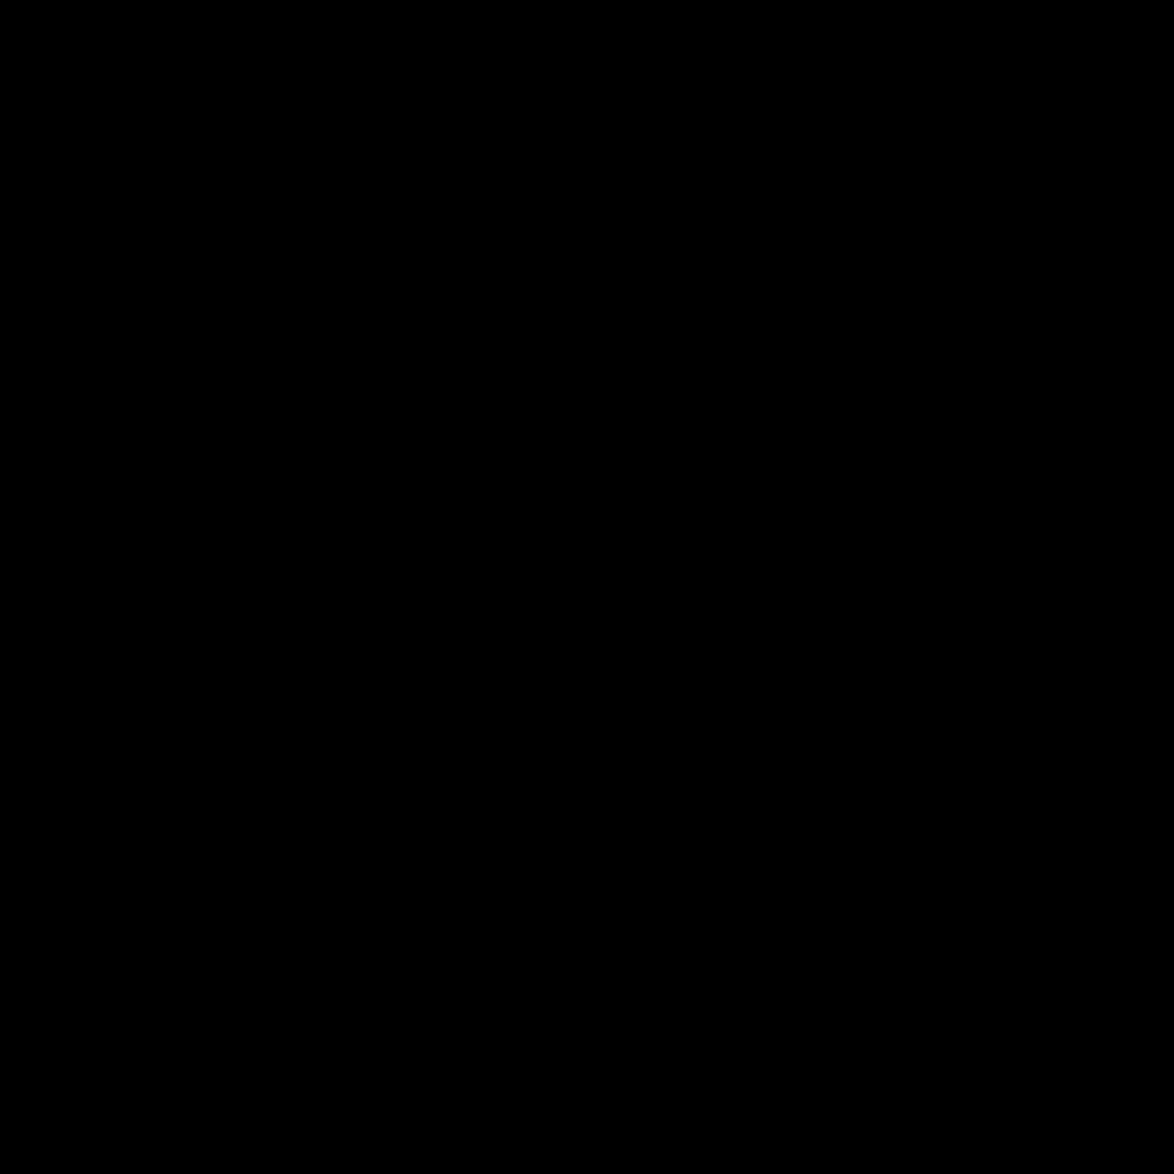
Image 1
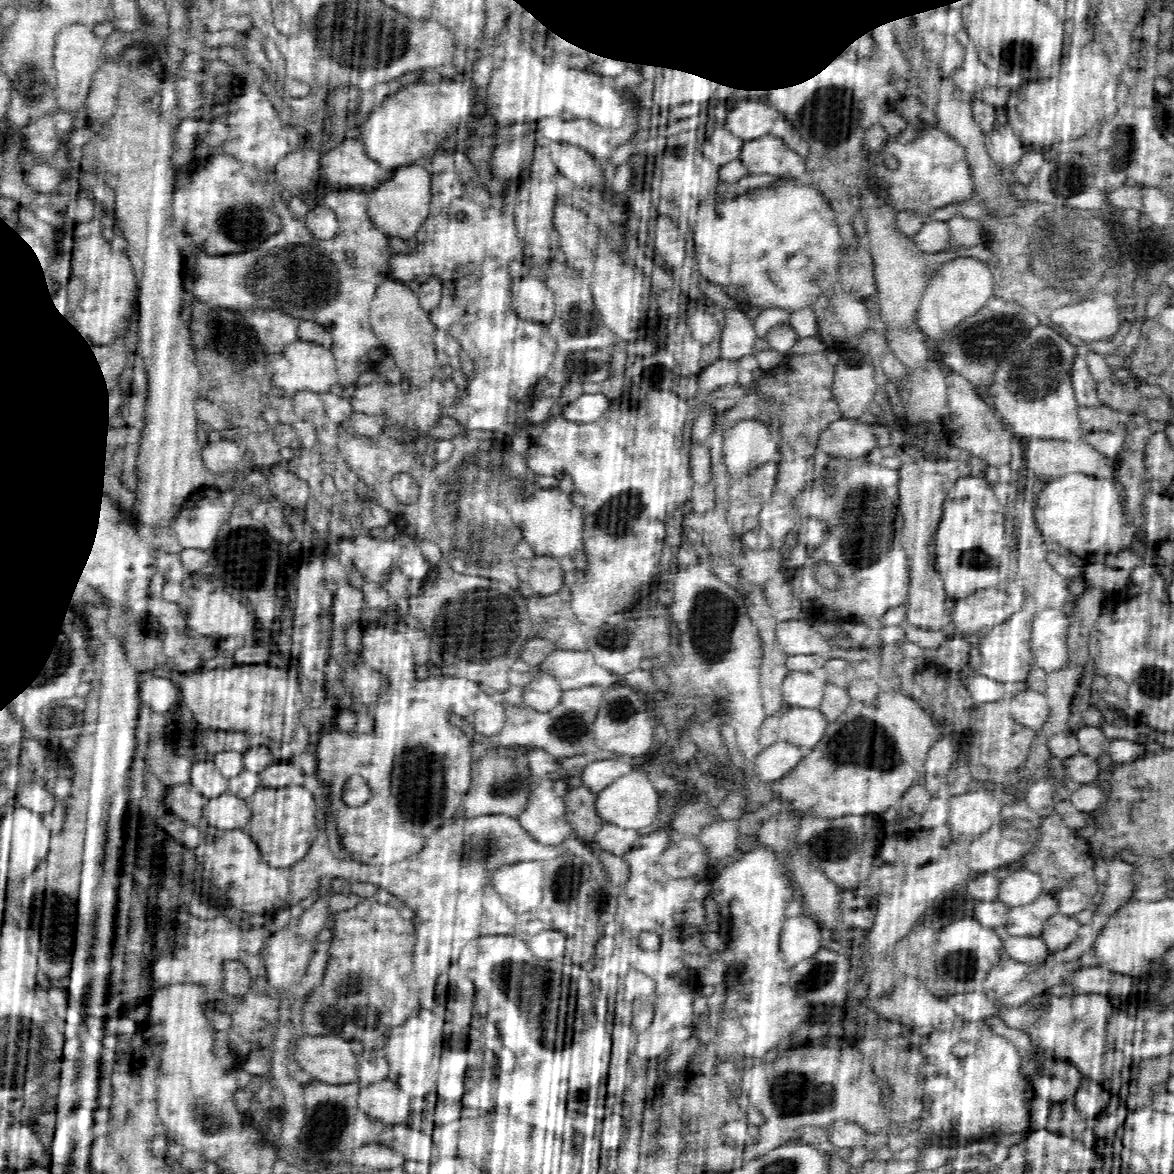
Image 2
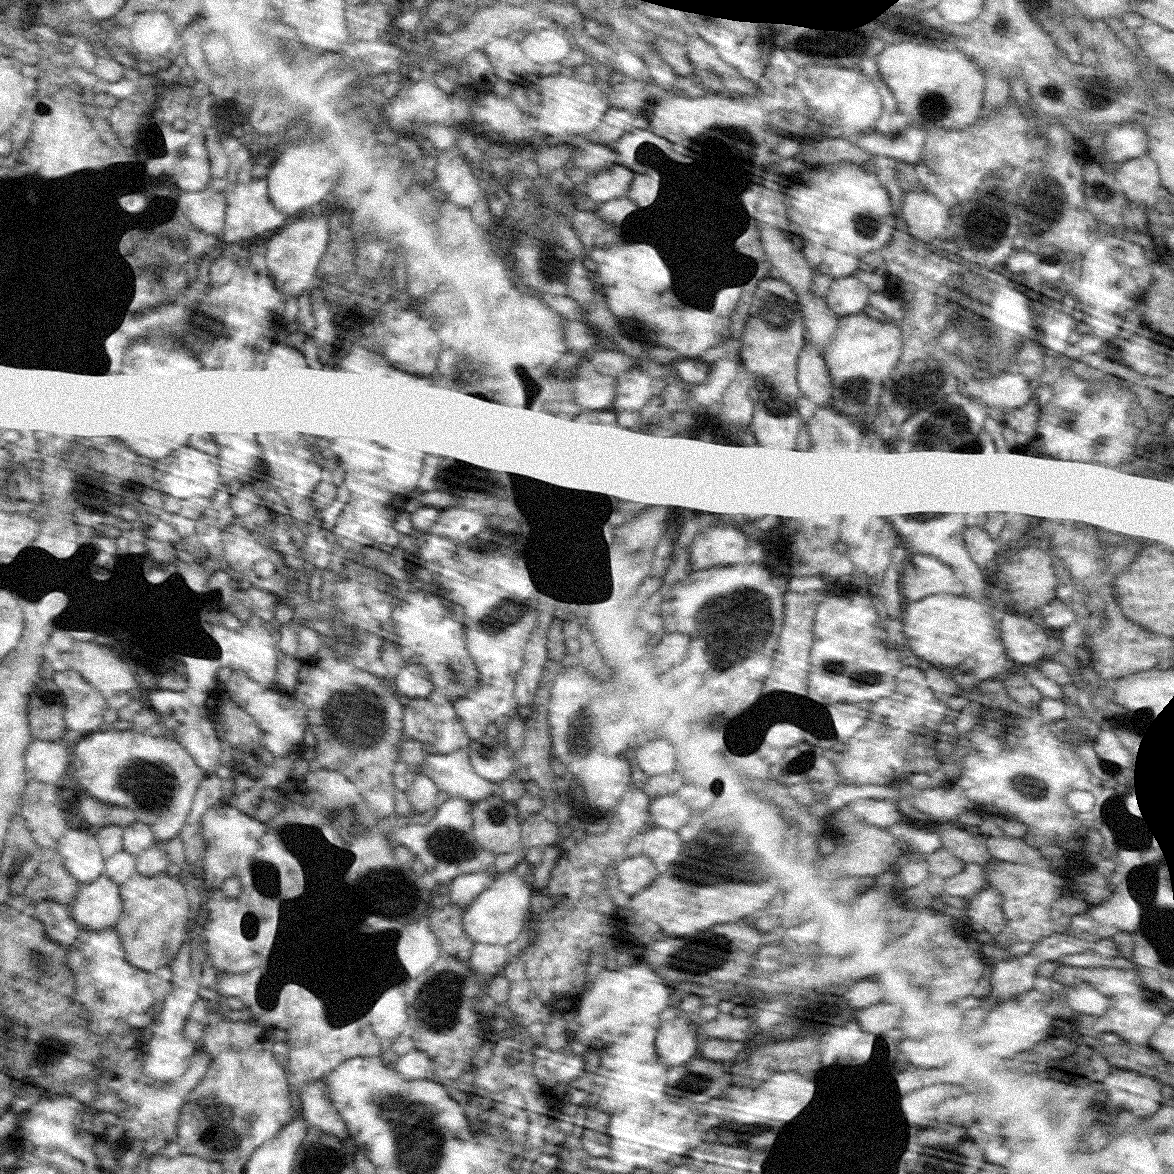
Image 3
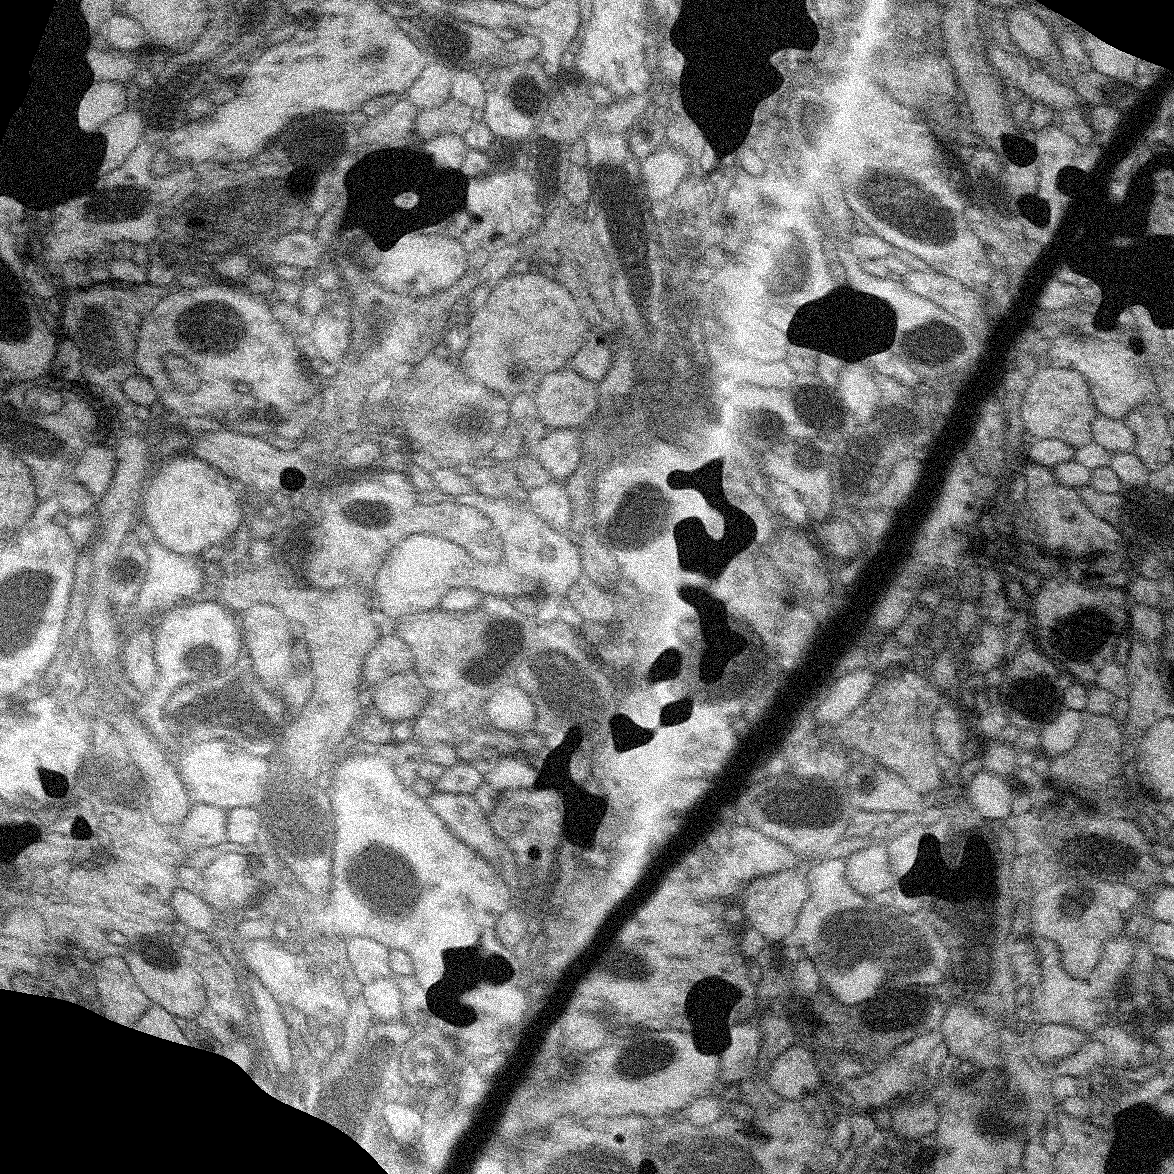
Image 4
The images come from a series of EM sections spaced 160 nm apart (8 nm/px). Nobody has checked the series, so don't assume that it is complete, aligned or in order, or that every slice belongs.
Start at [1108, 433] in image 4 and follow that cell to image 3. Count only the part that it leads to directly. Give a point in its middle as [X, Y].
[101, 904]

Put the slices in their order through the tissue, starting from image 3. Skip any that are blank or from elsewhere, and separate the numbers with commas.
3, 2, 4

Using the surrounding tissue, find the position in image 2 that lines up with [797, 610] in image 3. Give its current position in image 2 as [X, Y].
[918, 495]

